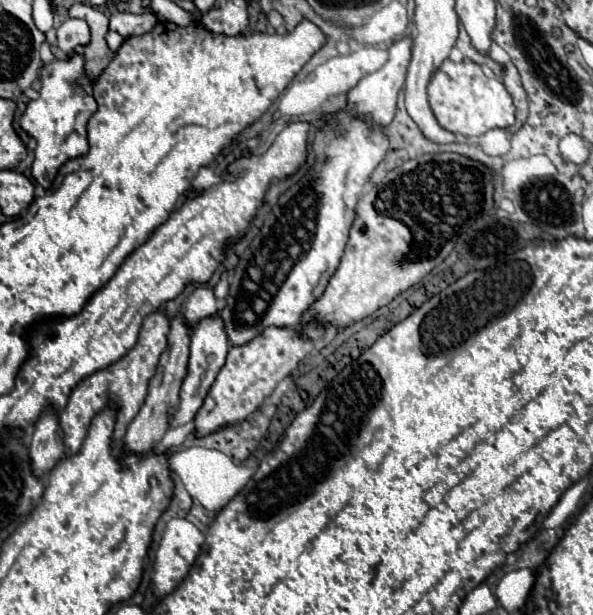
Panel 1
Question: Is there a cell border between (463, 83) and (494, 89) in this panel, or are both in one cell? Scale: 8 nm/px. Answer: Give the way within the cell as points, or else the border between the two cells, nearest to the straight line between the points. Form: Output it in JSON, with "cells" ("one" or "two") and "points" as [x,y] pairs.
{"cells":"one","points":[[477,106],[496,91]]}

